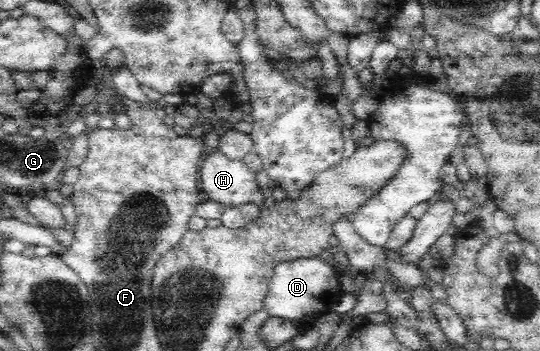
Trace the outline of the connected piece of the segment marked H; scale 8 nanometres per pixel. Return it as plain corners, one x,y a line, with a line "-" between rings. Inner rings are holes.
220,148
208,149
199,167
198,186
212,201
221,203
228,209
247,203
263,205
268,203
268,195
257,186
255,174
248,169
243,160
231,160

